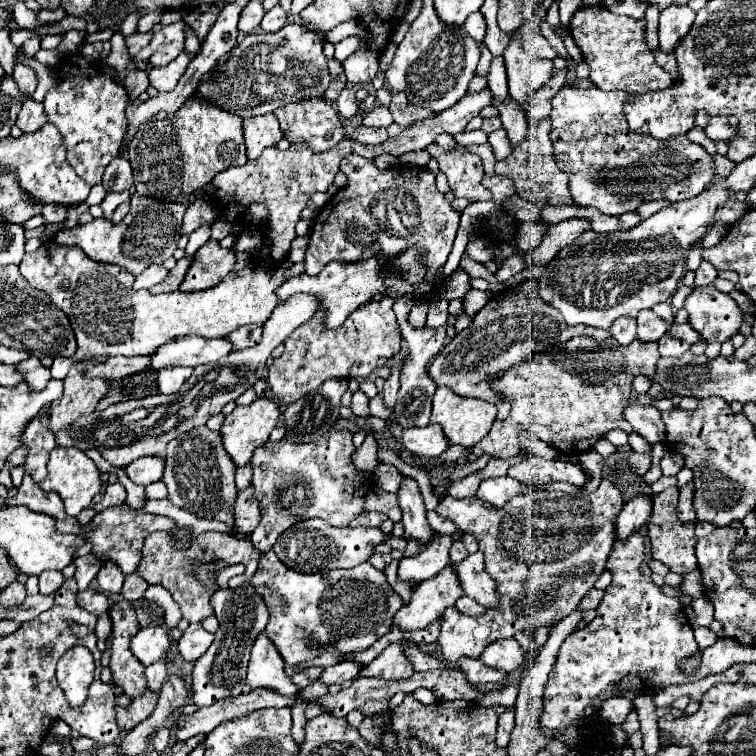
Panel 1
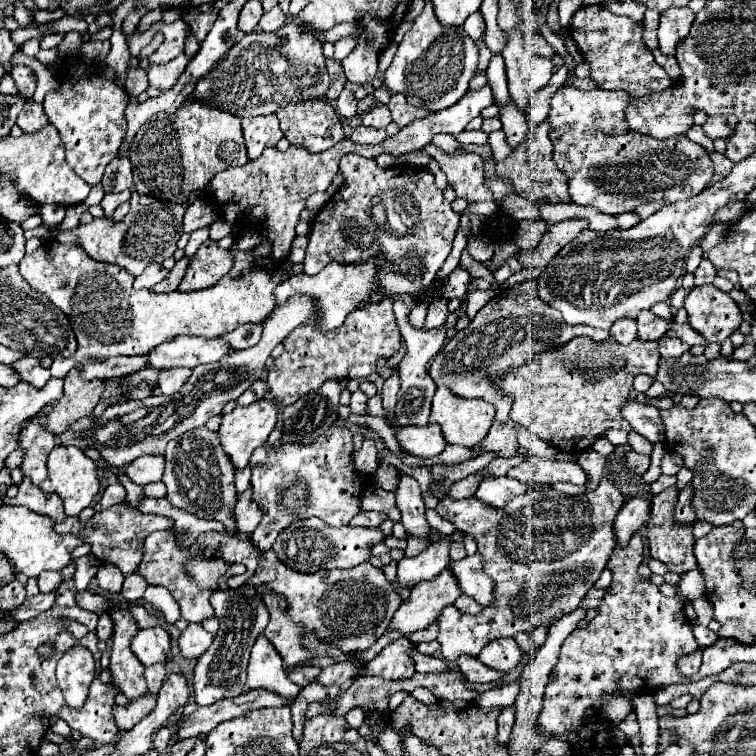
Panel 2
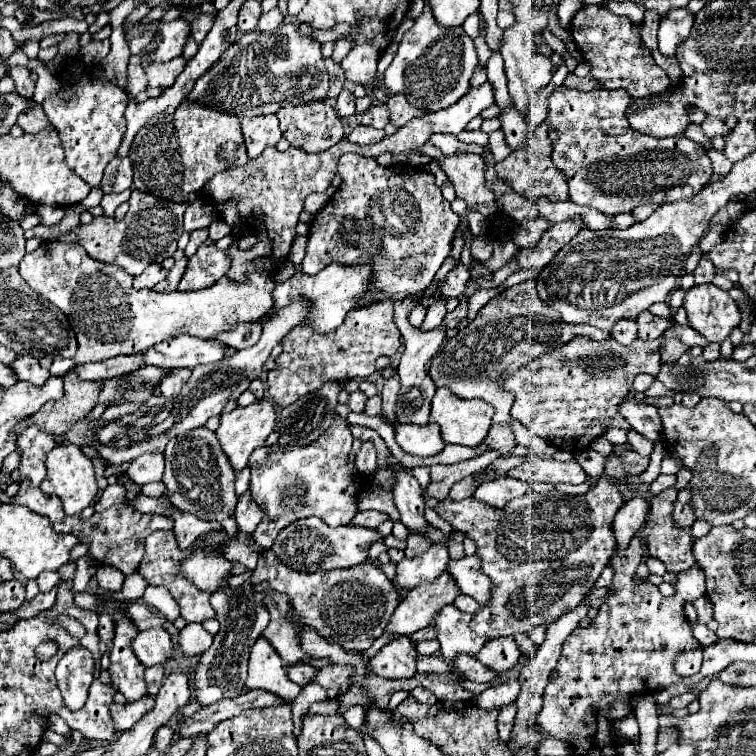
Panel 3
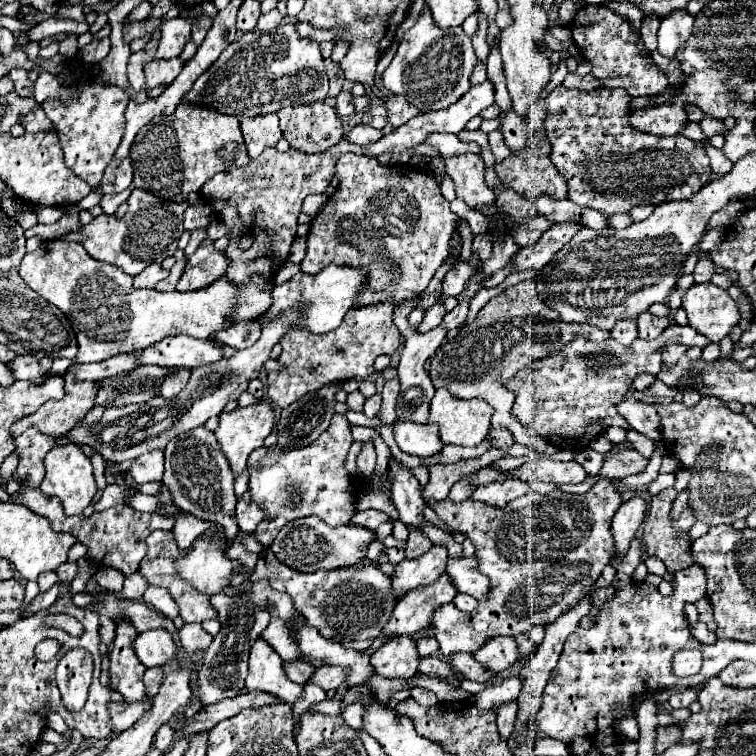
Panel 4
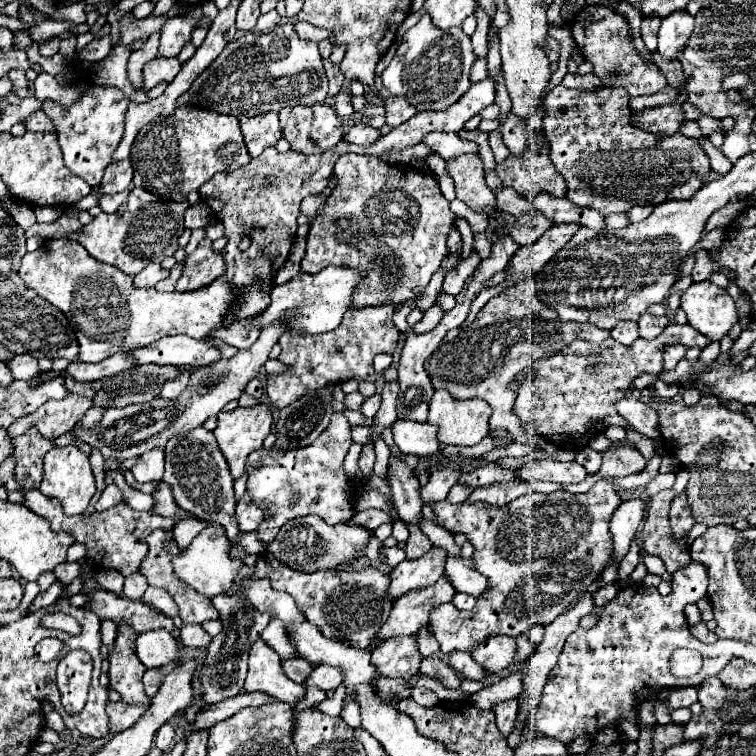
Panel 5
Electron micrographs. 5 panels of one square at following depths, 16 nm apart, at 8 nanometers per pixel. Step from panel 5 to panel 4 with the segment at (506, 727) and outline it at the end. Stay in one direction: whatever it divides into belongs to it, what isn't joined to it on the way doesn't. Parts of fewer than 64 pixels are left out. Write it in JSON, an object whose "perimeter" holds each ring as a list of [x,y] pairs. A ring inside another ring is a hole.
{"perimeter":[[[510,700],[510,702],[504,702],[504,704],[496,706],[494,710],[496,710],[496,718],[498,718],[498,730],[500,730],[502,738],[508,740],[508,736],[514,730],[514,720],[516,720],[516,712],[518,712],[518,704],[516,704],[516,700]]]}

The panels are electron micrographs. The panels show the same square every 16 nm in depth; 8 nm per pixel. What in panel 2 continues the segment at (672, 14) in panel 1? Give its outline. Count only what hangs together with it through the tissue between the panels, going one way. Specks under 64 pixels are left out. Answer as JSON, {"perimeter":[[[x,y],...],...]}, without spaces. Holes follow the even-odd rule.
{"perimeter":[[[670,8],[660,16],[660,28],[658,28],[658,46],[660,52],[670,56],[676,52],[676,44],[680,44],[694,24],[694,12],[684,8]]]}

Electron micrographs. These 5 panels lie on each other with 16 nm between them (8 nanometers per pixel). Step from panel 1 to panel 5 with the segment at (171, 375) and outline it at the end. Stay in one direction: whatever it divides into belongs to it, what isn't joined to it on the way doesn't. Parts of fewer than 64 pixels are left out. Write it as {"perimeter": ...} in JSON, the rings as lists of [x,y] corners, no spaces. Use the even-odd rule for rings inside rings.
{"perimeter":[[[188,374],[178,376],[176,380],[170,380],[168,384],[164,384],[164,388],[162,388],[160,396],[162,396],[164,400],[176,400],[176,398],[184,392],[184,388],[188,386],[188,380],[190,380],[190,376],[188,376]]]}

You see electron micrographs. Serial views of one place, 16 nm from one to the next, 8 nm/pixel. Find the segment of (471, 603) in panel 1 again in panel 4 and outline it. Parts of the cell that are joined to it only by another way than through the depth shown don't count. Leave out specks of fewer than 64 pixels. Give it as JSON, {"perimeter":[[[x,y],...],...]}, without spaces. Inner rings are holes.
{"perimeter":[[[458,594],[458,596],[454,598],[454,606],[456,606],[458,610],[466,610],[466,612],[470,612],[470,610],[474,610],[476,600],[474,600],[472,596],[468,596],[468,594]]]}

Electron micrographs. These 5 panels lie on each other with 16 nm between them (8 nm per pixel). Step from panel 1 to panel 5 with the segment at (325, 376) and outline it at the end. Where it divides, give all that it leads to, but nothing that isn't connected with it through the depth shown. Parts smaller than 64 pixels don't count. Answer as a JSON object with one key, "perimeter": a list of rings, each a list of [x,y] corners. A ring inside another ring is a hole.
{"perimeter":[[[390,304],[386,306],[376,306],[376,308],[350,308],[344,318],[342,324],[336,330],[324,332],[324,334],[284,334],[278,344],[282,346],[282,354],[280,354],[280,362],[290,366],[288,374],[270,374],[268,382],[266,382],[266,396],[270,406],[274,408],[284,408],[288,404],[292,404],[296,398],[300,398],[306,390],[320,390],[326,388],[328,384],[338,384],[338,382],[346,382],[352,378],[368,378],[374,374],[372,368],[372,360],[376,354],[380,352],[394,352],[398,346],[398,328],[392,322],[392,312],[394,308]]]}

